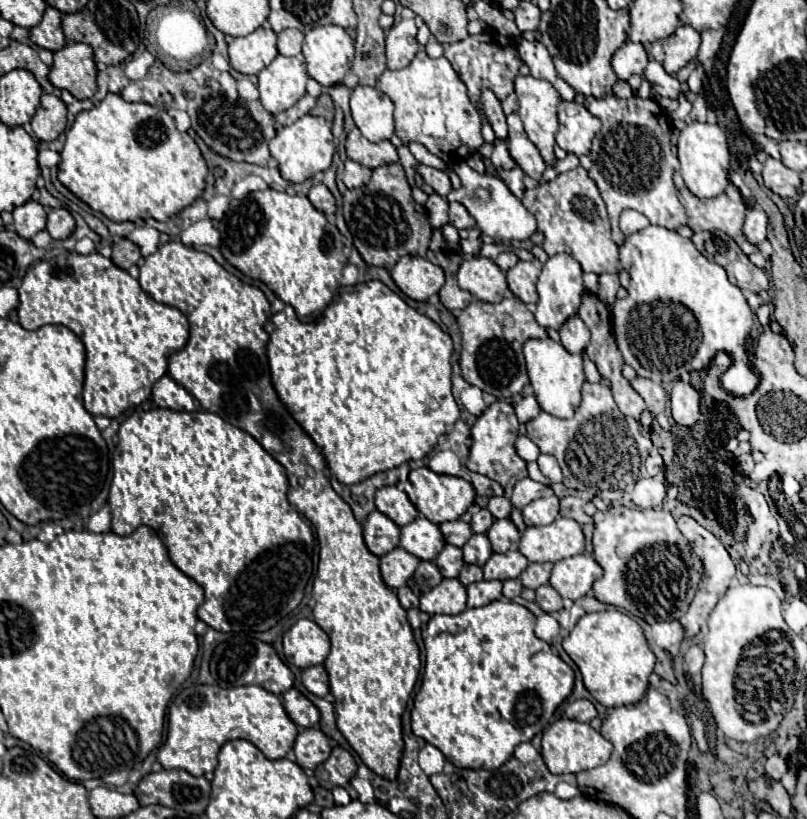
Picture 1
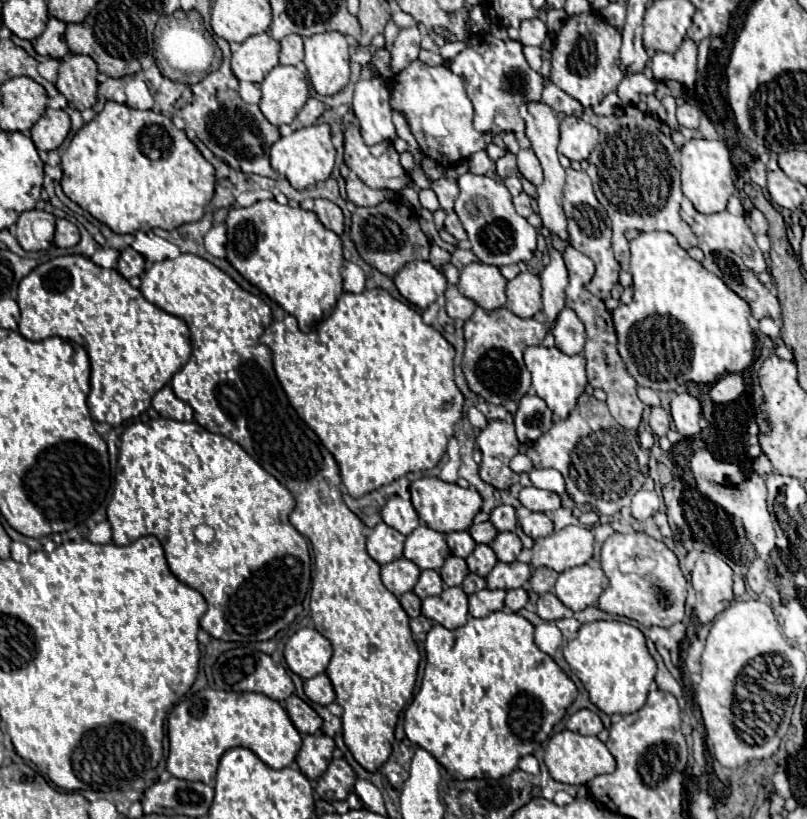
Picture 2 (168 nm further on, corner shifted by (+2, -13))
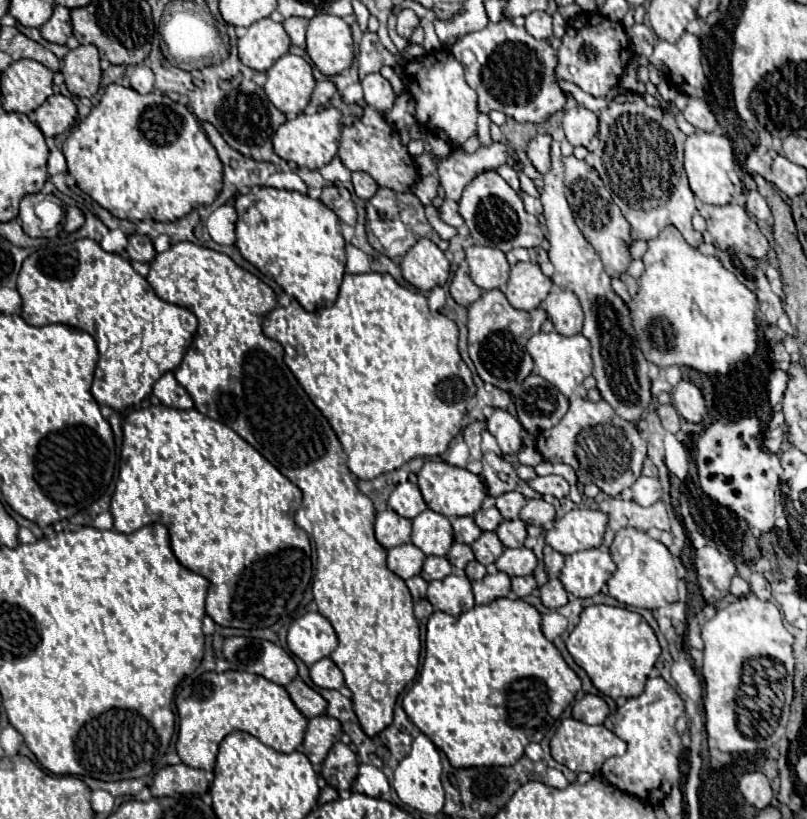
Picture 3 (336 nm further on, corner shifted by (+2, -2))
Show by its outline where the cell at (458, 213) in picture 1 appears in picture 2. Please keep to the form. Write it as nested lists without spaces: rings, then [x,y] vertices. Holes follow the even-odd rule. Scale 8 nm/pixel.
[[[453,210],[447,212],[447,218],[445,218],[445,230],[447,230],[451,236],[455,236],[457,240],[467,240],[465,230],[463,230],[463,226],[461,226],[461,222],[459,222],[459,218],[457,218],[457,214],[455,214]]]

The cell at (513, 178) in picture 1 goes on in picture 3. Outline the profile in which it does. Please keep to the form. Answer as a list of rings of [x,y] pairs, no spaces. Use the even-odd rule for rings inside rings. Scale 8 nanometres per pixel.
[[[521,193],[521,199],[523,199],[523,205],[525,205],[525,211],[527,211],[527,213],[531,213],[531,215],[543,213],[541,203],[539,203],[537,197],[531,197],[531,195],[527,195],[527,193]]]

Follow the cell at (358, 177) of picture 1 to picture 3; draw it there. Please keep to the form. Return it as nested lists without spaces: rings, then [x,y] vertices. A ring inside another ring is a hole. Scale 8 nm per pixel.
[[[355,171],[353,173],[353,187],[355,187],[355,195],[359,199],[363,199],[363,201],[373,197],[373,193],[379,189],[379,185],[363,171]]]

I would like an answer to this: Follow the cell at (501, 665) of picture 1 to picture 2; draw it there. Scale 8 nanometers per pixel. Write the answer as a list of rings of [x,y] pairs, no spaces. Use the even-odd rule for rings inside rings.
[[[491,612],[485,618],[469,618],[469,622],[461,628],[455,630],[447,630],[441,624],[435,624],[429,632],[427,632],[427,640],[425,640],[425,654],[427,654],[427,664],[425,664],[425,676],[421,682],[421,688],[417,692],[417,696],[413,698],[413,702],[409,704],[409,708],[405,710],[405,734],[411,742],[415,742],[417,746],[425,748],[427,752],[433,752],[433,756],[437,756],[437,762],[445,766],[445,770],[457,778],[457,780],[469,780],[469,778],[501,778],[507,776],[509,772],[513,772],[519,764],[519,760],[527,754],[533,754],[535,750],[543,748],[553,732],[553,726],[565,716],[565,710],[569,708],[569,704],[577,698],[577,686],[573,684],[573,680],[555,664],[555,660],[541,652],[537,648],[537,644],[533,642],[533,630],[535,626],[525,620],[523,616],[515,614],[515,612]]]

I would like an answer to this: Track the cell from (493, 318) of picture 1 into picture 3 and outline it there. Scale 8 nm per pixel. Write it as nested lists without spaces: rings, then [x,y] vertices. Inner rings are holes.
[[[499,289],[483,291],[483,295],[469,307],[469,357],[477,369],[477,375],[503,391],[511,391],[523,383],[533,371],[533,359],[527,353],[527,341],[541,331],[547,313],[543,309],[519,311],[513,309],[507,297]]]

